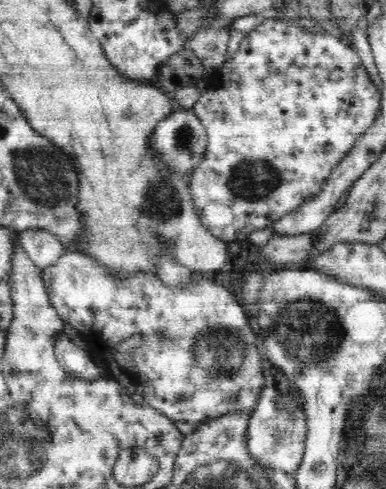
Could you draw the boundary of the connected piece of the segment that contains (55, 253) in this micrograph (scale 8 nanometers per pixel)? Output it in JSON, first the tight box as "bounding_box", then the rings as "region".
{"bounding_box":[19,228,65,269],"region":[[[32,228],[19,234],[22,249],[30,257],[31,263],[40,269],[54,264],[65,251],[64,246],[47,230]]]}

